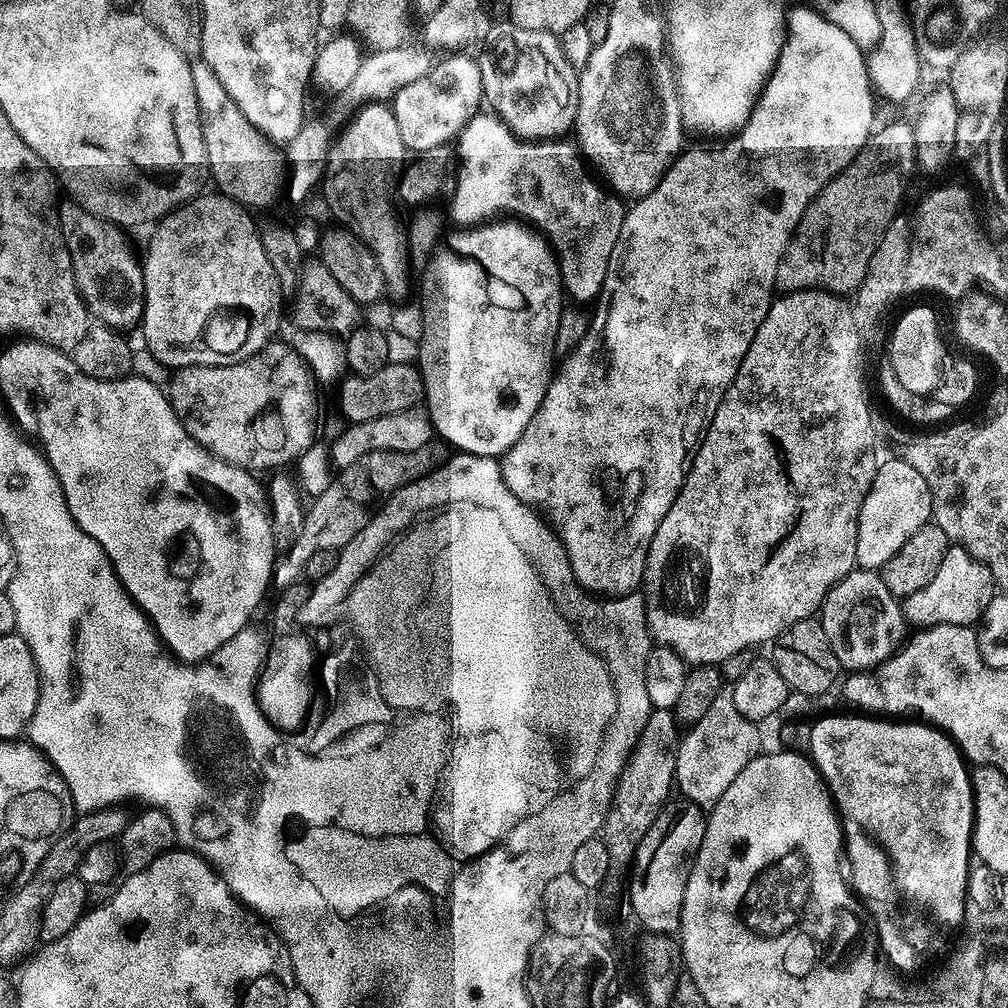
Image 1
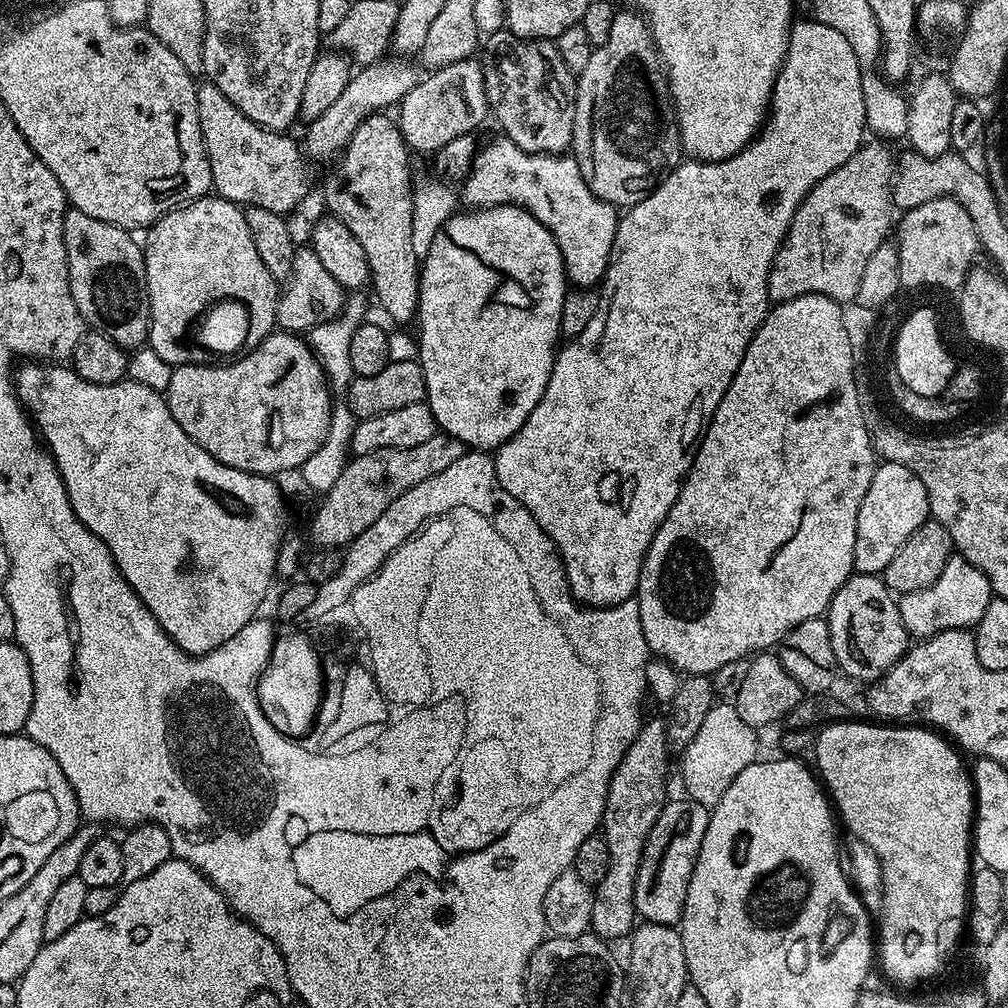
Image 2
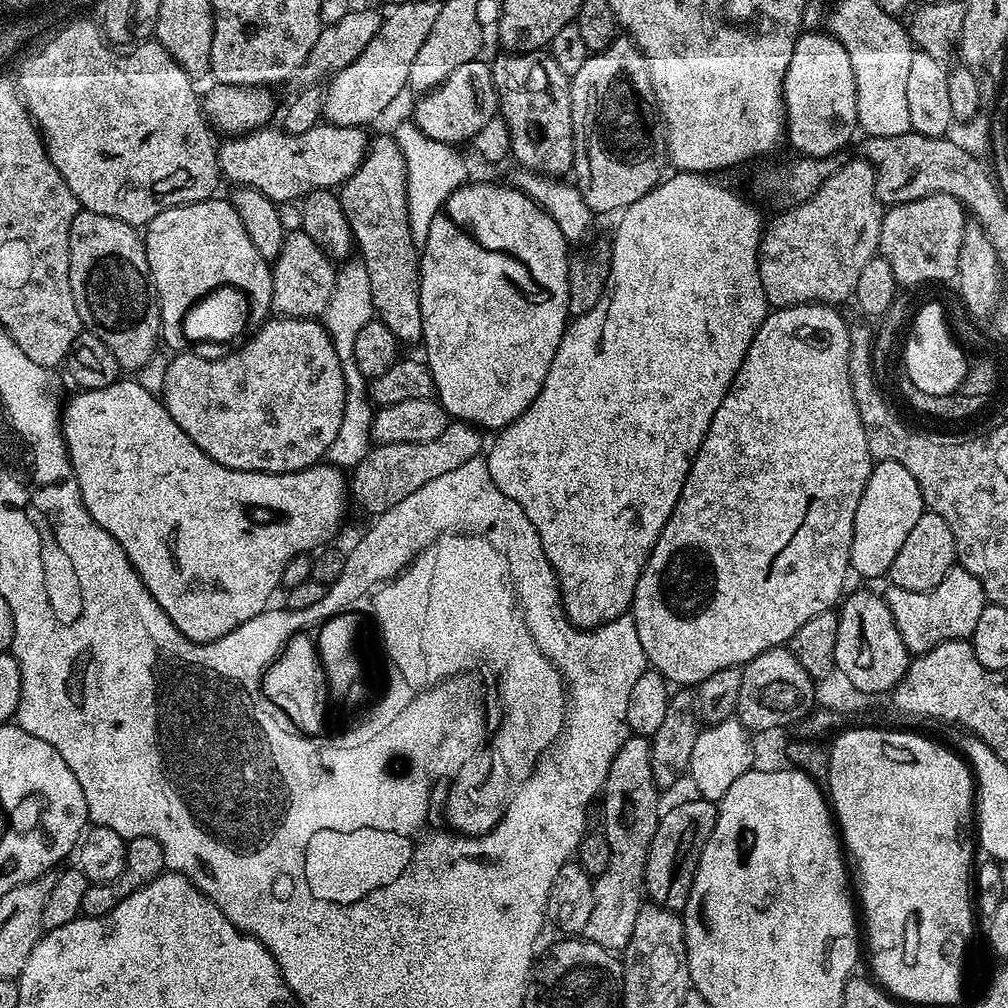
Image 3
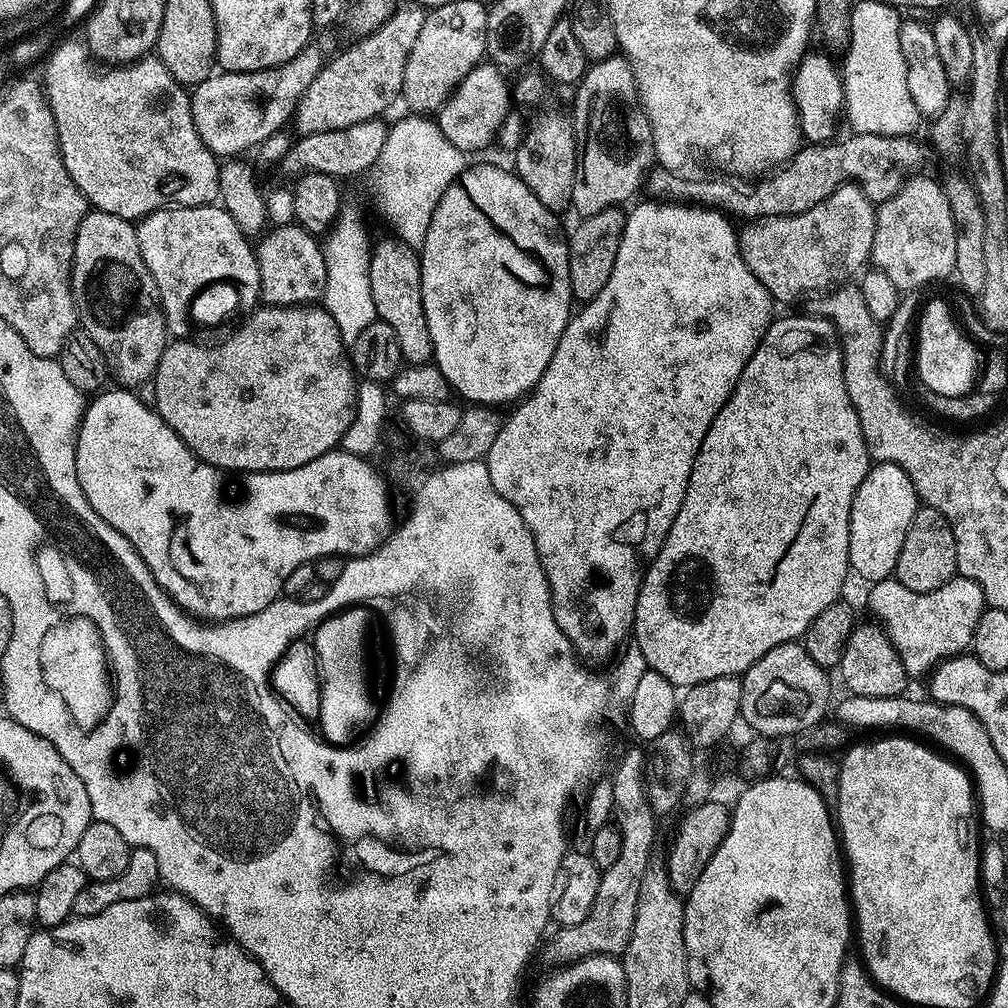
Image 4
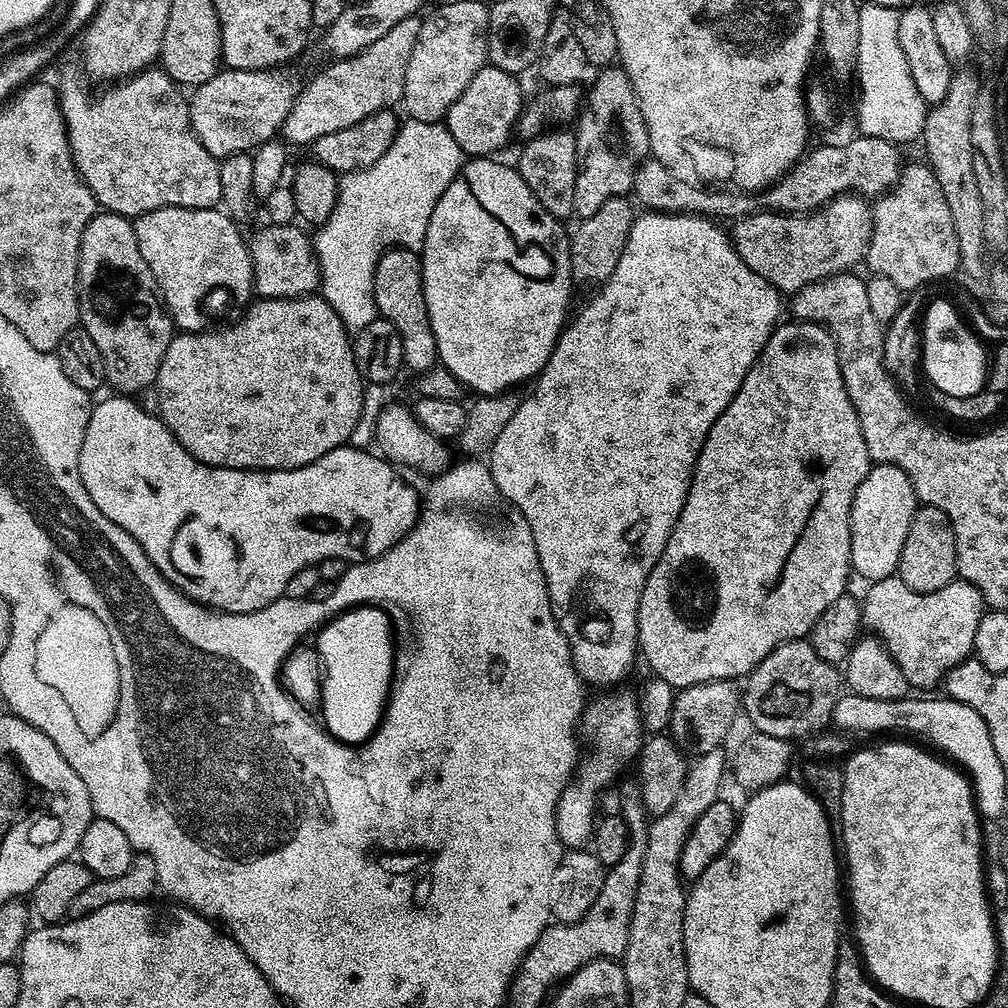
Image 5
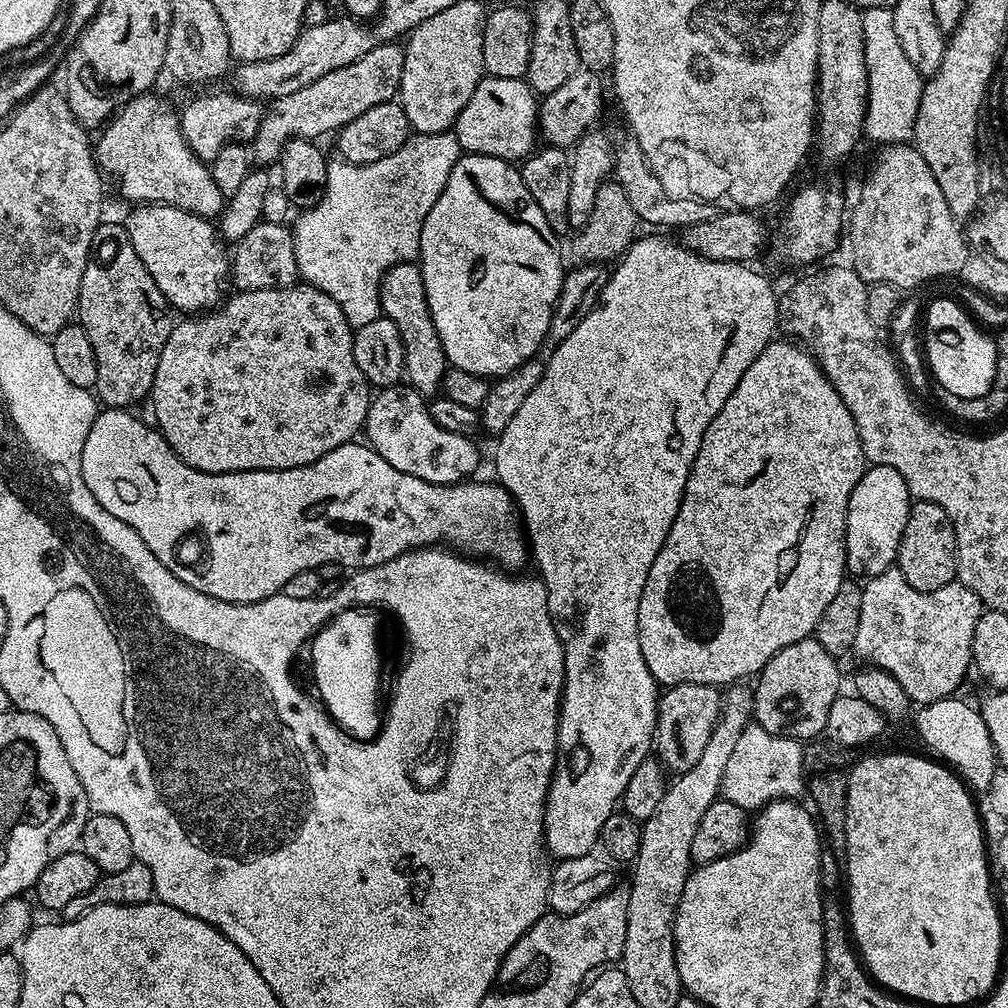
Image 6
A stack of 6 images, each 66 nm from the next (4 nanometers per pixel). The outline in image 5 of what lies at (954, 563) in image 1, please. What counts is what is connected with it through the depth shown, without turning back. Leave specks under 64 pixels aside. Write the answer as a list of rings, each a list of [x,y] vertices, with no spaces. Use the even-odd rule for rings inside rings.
[[[894,575],[875,581],[869,588],[862,596],[863,627],[884,643],[913,689],[937,687],[951,668],[973,655],[974,634],[986,605],[972,584],[957,578],[942,590],[915,592]]]

